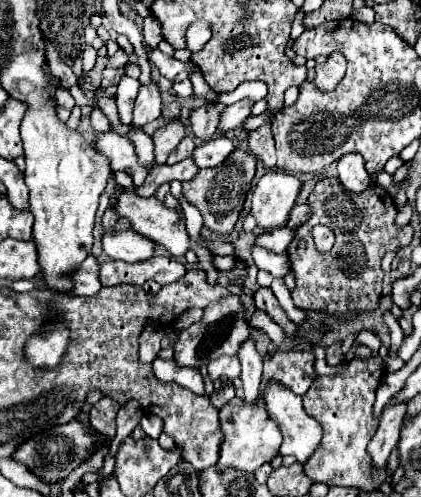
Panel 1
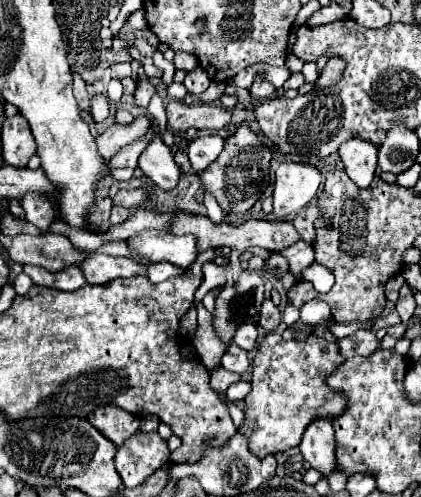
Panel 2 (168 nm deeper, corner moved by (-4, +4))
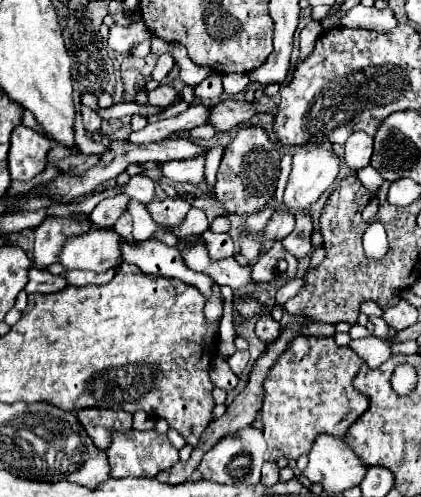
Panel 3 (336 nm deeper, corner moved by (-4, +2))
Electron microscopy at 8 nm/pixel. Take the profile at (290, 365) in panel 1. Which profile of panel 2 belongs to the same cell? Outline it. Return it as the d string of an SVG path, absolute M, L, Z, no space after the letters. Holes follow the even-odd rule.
M270 332L258 346L252 362L250 394L246 396L246 420L252 420L252 430L242 426L240 432L250 438L250 448L254 454L264 458L266 454L286 452L300 444L304 430L312 420L336 418L344 412L346 402L340 392L332 392L326 384L326 376L336 372L344 362L338 346L334 342L308 336L304 342L286 342L278 332Z

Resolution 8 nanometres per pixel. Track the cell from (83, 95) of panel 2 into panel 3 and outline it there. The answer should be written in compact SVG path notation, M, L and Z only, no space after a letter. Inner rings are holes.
M81 105L81 117L84 128L88 130L88 132L92 132L92 134L96 134L98 130L100 130L100 118L98 118L98 114L94 112L94 110Z

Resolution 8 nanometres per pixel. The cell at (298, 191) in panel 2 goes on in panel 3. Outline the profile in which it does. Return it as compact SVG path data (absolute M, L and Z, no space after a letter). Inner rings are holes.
M302 148L292 158L284 206L292 212L310 208L338 176L338 156L326 148Z

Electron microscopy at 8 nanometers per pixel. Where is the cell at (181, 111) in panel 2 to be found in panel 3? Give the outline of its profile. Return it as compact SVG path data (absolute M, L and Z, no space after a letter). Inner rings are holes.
M262 98L260 104L252 104L246 100L220 100L218 104L208 108L208 124L218 132L232 130L242 122L248 122L256 112L272 112L276 110L276 102L270 98Z

